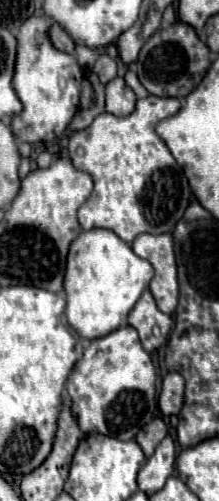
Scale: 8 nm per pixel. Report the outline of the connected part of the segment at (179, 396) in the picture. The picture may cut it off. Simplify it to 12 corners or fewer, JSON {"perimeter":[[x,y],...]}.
{"perimeter":[[179,373],[163,377],[159,409],[177,415],[183,407],[185,381]]}

